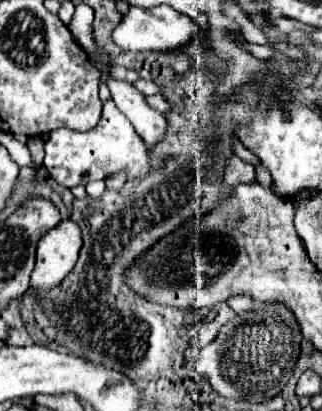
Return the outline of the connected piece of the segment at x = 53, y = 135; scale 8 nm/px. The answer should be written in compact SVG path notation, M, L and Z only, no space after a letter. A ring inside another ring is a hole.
M113 100L103 106L103 116L95 128L87 132L75 132L67 128L49 132L45 140L43 164L47 166L49 176L67 188L87 184L91 180L105 180L121 170L127 172L127 178L139 178L149 174L149 158L145 144L135 132L133 124L115 108Z

